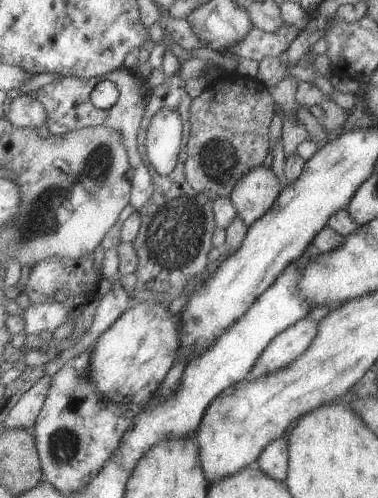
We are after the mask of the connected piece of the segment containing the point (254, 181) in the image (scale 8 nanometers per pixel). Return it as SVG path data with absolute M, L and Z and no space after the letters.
M259 165L238 178L228 197L248 228L273 204L280 190L280 182L272 168Z

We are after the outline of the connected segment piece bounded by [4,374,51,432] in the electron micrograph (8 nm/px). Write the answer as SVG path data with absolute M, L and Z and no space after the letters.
M45 374L29 390L26 390L17 399L15 406L9 410L4 420L5 429L21 427L31 432L49 386L51 386L51 377Z

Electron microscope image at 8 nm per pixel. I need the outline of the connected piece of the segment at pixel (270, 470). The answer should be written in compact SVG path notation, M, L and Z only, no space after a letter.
M281 437L273 439L267 443L255 461L259 470L268 477L283 482L287 476L288 444Z

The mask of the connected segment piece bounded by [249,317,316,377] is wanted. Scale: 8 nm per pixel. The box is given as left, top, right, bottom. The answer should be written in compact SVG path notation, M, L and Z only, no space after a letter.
M306 317L297 320L279 334L276 334L267 343L267 346L264 346L261 354L250 368L249 376L258 377L289 364L310 345L315 333L315 321Z

